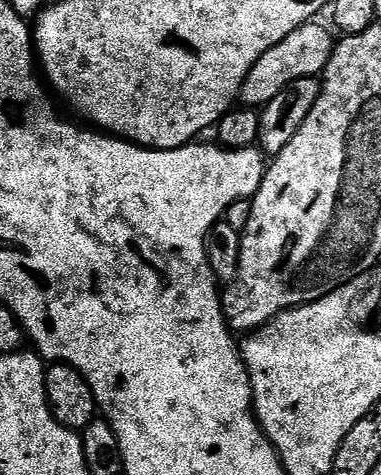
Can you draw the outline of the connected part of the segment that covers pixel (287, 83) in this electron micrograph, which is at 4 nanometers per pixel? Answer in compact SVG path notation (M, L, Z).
M309 22L294 30L294 34L282 38L278 46L270 46L270 50L266 50L266 54L262 54L258 62L254 62L250 74L246 74L246 82L242 82L242 90L238 97L239 103L245 108L260 110L265 104L278 98L278 94L291 88L294 82L307 76L319 77L332 57L334 39L332 40L333 33L329 32L320 22Z

